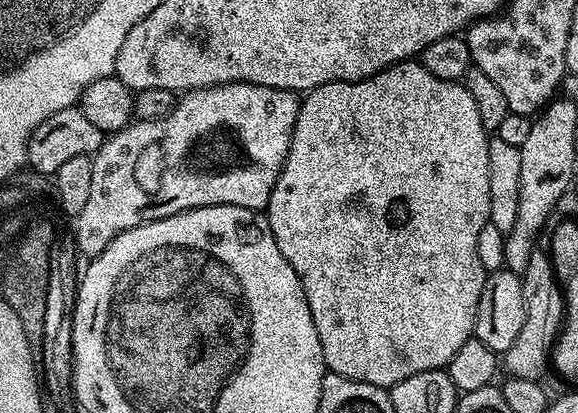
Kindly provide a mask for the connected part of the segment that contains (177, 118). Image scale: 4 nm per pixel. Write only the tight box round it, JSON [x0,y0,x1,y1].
[74,81,301,259]

